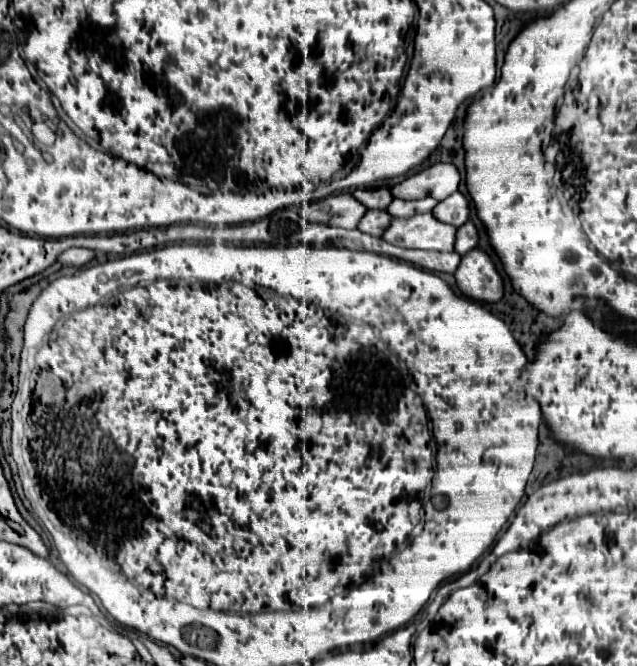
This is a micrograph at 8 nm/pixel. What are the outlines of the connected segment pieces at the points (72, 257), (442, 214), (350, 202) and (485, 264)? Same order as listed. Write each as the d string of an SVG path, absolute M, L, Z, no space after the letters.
M73 247L73 249L67 249L65 253L61 253L59 261L63 265L69 265L69 267L81 267L81 265L87 265L95 257L97 257L97 251L93 251L93 249Z
M457 191L457 193L449 195L445 201L441 201L437 205L437 209L433 209L433 215L439 221L445 221L445 223L455 225L455 227L461 227L469 219L469 201L465 199L463 193Z
M351 193L329 195L321 201L301 207L301 215L307 221L317 221L325 225L337 225L343 229L357 229L367 207L361 205Z
M479 247L463 255L455 279L461 293L471 299L495 303L503 297L503 279L491 257Z

